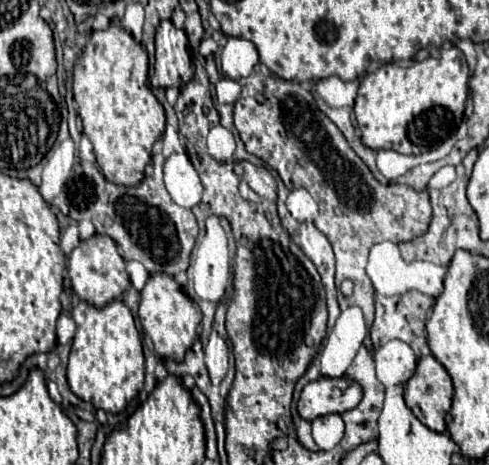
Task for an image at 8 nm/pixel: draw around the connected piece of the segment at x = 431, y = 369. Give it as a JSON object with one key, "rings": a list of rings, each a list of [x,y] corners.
{"rings":[[[422,357],[404,387],[406,405],[432,431],[446,431],[446,415],[452,403],[452,379],[434,357]]]}

